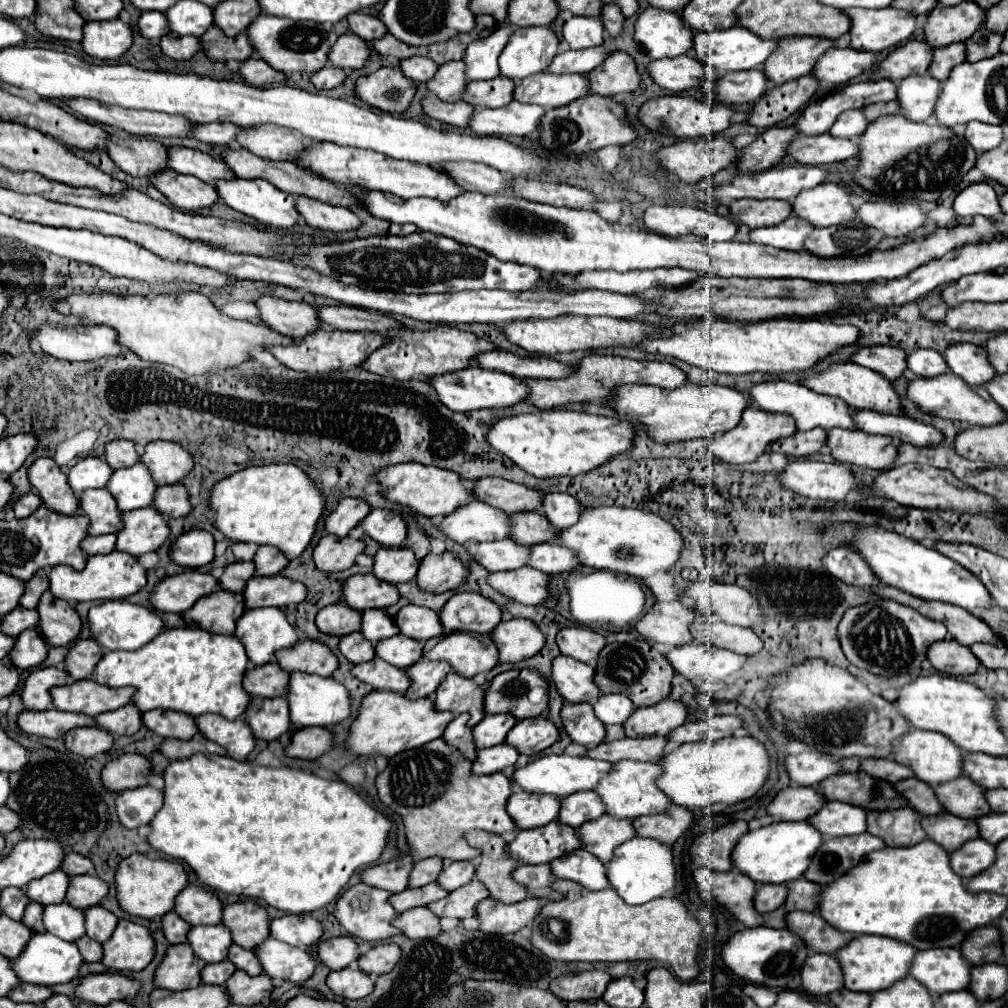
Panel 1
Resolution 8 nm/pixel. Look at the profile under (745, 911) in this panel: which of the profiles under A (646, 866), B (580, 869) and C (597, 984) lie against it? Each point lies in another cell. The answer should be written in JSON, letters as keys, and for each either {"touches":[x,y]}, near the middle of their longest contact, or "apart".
{"A":"apart","B":"apart","C":"apart"}

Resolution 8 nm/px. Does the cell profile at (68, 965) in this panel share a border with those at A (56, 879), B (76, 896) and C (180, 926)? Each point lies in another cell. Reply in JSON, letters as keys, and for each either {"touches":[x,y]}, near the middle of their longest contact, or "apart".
{"A":"apart","B":"apart","C":"apart"}

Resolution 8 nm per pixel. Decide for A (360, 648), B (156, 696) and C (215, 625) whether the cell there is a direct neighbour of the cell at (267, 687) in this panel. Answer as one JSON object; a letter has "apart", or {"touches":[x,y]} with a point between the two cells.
{"A":"apart","B":{"touches":[242,682]},"C":"apart"}

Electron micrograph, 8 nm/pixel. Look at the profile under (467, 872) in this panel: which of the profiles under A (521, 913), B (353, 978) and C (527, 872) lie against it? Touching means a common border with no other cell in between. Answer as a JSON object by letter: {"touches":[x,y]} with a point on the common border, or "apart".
{"A":"apart","B":"apart","C":"apart"}

